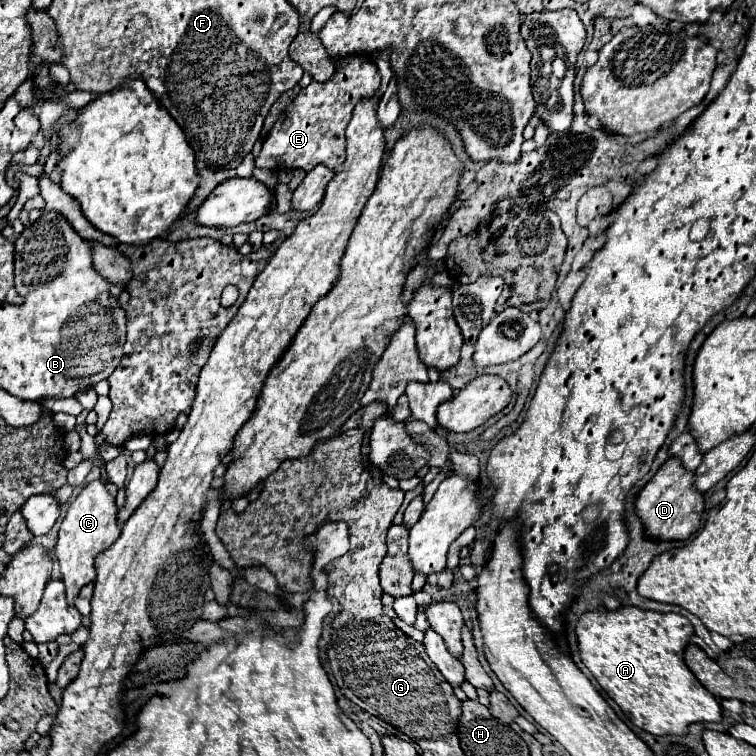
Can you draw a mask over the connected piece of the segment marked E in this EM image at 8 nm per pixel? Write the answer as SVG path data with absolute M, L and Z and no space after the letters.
M352 56L346 66L338 66L334 76L328 82L310 82L310 86L302 88L298 92L298 96L282 110L280 118L276 120L274 128L270 130L270 134L266 136L266 140L262 144L260 156L256 158L256 166L258 168L268 168L272 172L296 170L296 168L302 168L302 170L308 172L316 164L324 164L326 168L336 170L344 162L344 158L346 158L346 138L344 138L344 132L346 132L348 120L352 116L352 108L360 100L370 98L376 92L378 86L380 86L380 72L378 72L376 64L370 62L370 60L362 60L360 56Z

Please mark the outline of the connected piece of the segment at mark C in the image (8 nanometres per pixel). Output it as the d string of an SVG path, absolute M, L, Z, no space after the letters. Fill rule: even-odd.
M94 480L88 486L84 486L82 492L74 498L74 502L70 504L60 524L54 554L56 554L56 560L60 562L62 580L66 584L66 602L70 606L74 606L74 600L78 598L80 588L96 578L94 558L100 552L108 550L120 536L120 528L116 524L116 512L118 508L114 504L114 496L104 488L102 480Z

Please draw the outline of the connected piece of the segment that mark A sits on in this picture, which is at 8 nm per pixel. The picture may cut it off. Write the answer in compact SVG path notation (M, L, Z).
M622 606L618 610L594 610L580 616L576 634L584 666L594 674L602 690L606 690L606 694L638 728L650 734L684 734L692 722L720 722L722 708L718 700L694 678L682 658L684 648L694 634L686 616L676 612L650 612L636 606Z

